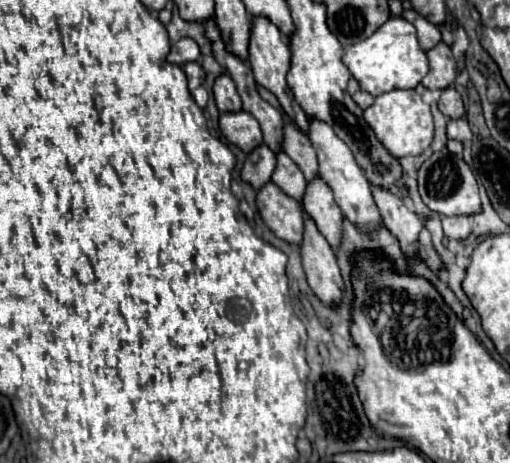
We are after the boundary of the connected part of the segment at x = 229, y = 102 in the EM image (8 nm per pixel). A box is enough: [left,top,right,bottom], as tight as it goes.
[213,74,241,114]

